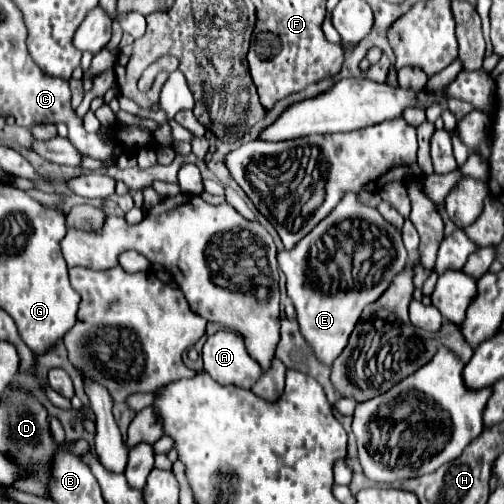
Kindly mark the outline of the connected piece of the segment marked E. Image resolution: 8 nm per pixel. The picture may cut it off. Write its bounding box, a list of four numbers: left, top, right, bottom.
[278,193,408,365]

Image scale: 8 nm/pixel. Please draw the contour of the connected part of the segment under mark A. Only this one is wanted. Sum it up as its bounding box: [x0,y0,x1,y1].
[202,329,260,389]

